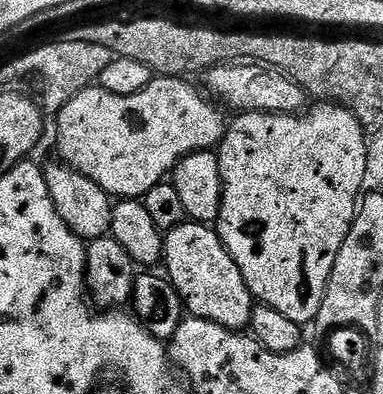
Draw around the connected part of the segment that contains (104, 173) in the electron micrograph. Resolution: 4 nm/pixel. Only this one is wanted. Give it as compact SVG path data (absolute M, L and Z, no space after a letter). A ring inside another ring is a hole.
M156 75L145 89L138 91L138 95L110 95L99 87L83 89L60 109L55 118L59 160L68 168L86 175L86 179L98 183L98 187L113 199L144 198L186 155L215 150L224 137L226 120L219 113L221 110L188 81L191 80Z

